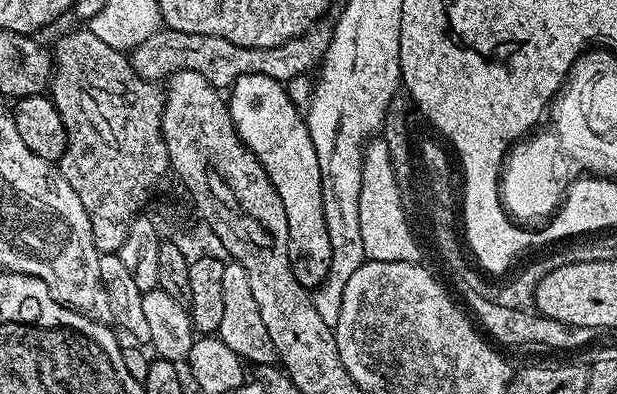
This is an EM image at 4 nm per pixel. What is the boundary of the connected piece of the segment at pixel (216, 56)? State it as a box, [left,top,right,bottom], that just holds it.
[130,22,332,90]

